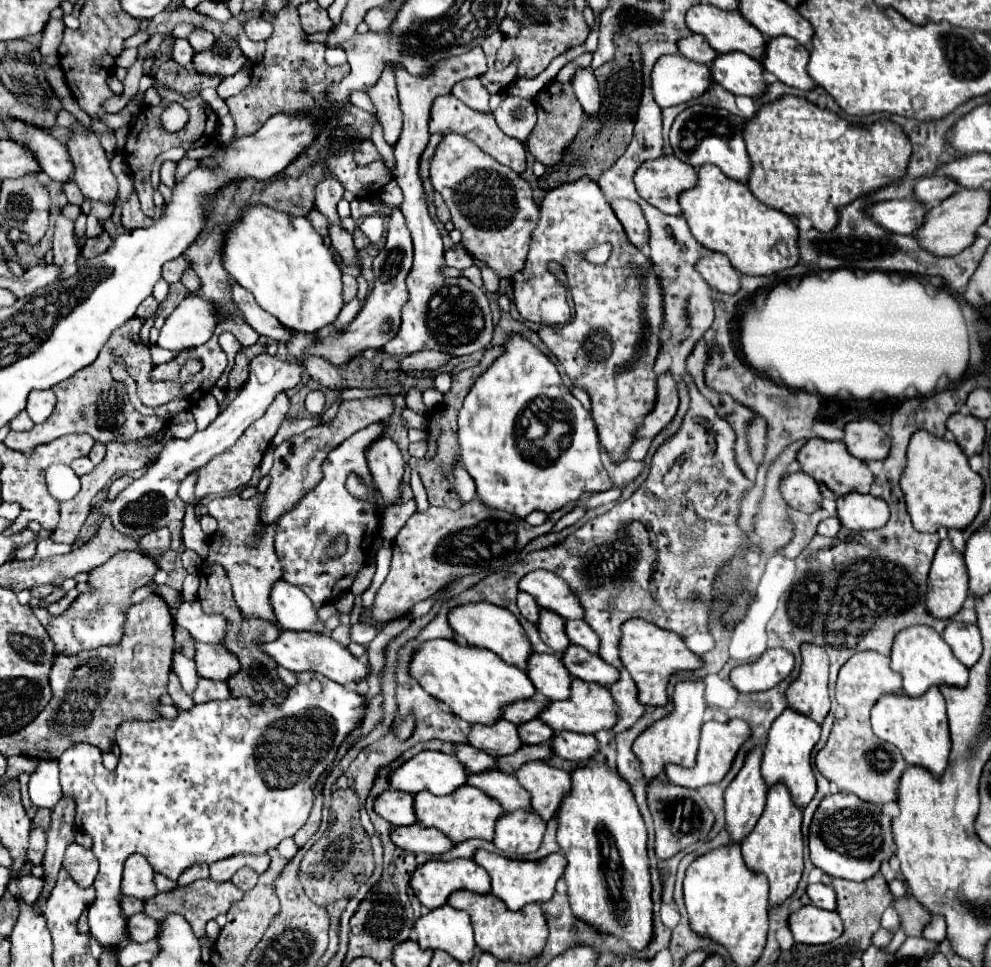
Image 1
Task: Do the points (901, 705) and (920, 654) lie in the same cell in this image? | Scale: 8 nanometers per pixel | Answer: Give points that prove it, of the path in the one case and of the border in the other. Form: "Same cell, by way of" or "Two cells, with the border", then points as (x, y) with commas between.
Two cells, with the border (903, 694), (909, 696), (910, 698), (919, 698), (920, 696), (923, 696), (926, 692), (928, 692), (928, 690), (933, 689), (933, 687), (940, 688)

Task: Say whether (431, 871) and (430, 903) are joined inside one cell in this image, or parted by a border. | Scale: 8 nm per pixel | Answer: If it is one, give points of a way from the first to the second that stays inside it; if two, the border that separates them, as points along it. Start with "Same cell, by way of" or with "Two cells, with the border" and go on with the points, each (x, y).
Same cell, by way of (429, 891)

